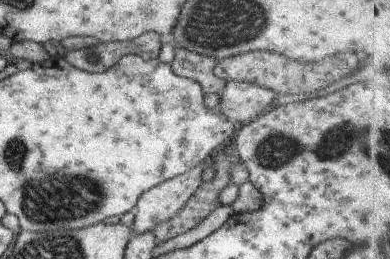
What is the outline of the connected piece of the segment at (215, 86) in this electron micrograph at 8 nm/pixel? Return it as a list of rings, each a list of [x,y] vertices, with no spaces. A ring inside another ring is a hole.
[[[175,47],[170,68],[174,74],[196,81],[202,93],[219,94],[227,81],[218,78],[212,71],[218,62],[215,58],[202,56],[183,48]]]

